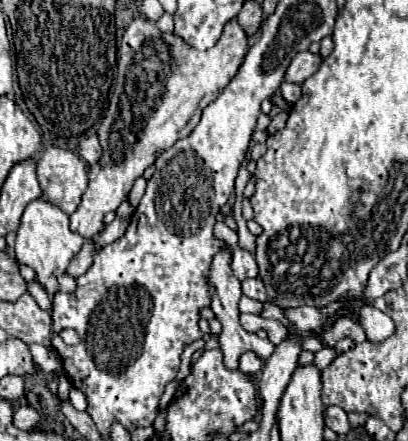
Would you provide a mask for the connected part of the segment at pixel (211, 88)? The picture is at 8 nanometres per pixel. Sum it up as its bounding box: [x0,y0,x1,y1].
[71,18,249,240]

